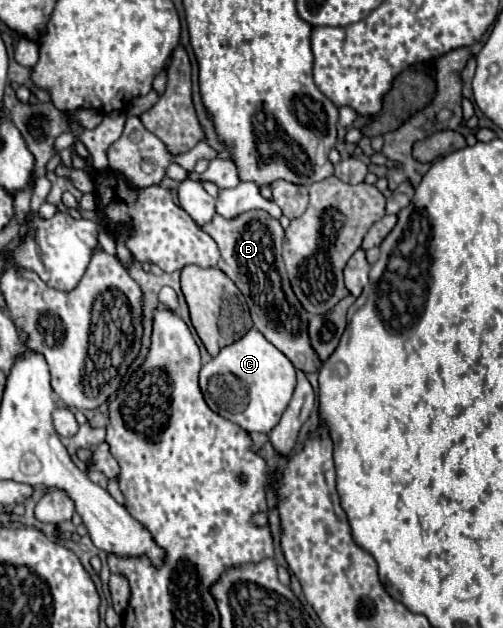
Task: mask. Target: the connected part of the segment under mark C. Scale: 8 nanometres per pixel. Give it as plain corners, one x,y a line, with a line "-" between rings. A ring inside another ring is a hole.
253,327
245,337
223,347
217,357
203,365
199,383
207,405
215,413
249,433
269,433
279,423
281,413
291,401
295,389
295,367

